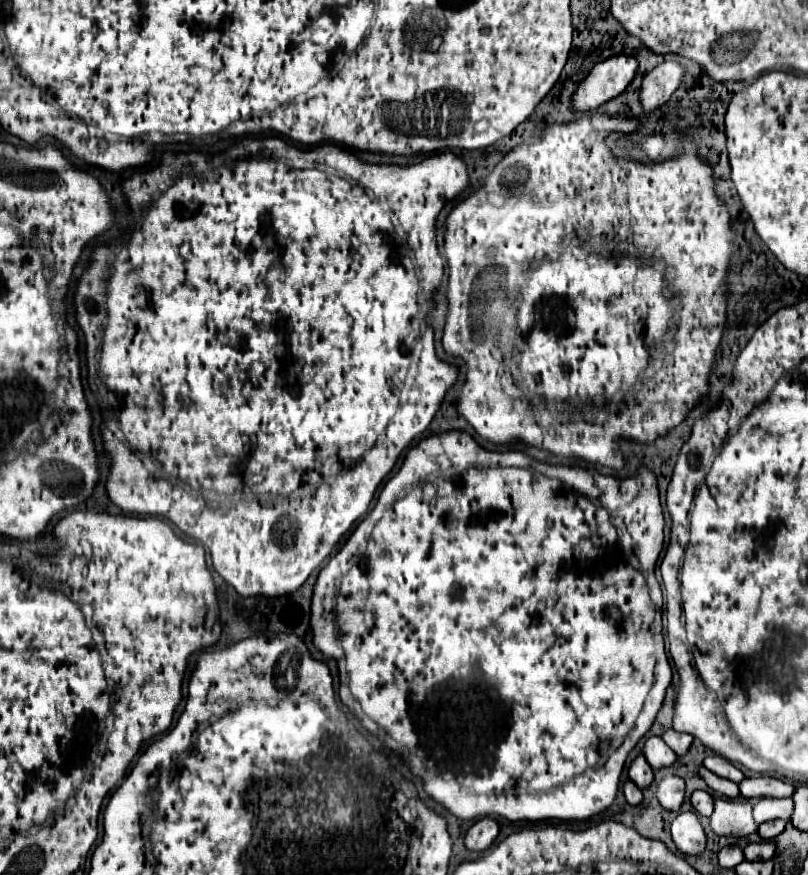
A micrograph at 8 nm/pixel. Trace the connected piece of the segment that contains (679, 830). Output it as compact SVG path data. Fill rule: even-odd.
M680 813L672 821L672 839L684 855L700 855L704 851L706 835L696 813Z

